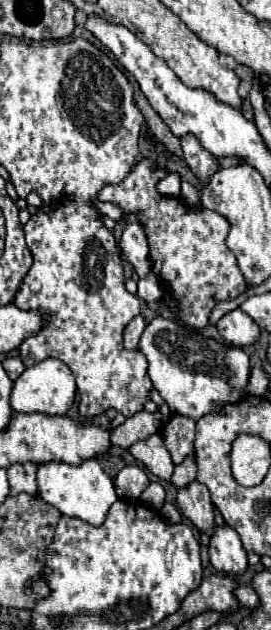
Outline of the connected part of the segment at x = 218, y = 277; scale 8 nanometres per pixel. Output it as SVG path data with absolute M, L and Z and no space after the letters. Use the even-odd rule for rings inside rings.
M141 159L123 183L105 185L99 193L99 201L113 203L125 213L139 215L139 223L149 241L149 255L153 263L151 271L161 279L161 283L167 285L169 291L173 291L173 297L179 301L175 317L203 329L209 323L213 307L241 295L247 289L247 283L237 267L235 255L225 245L229 221L205 207L193 209L179 197L157 193L157 181L165 175L169 175L165 167L155 165L151 159ZM163 229L167 229L165 235Z

